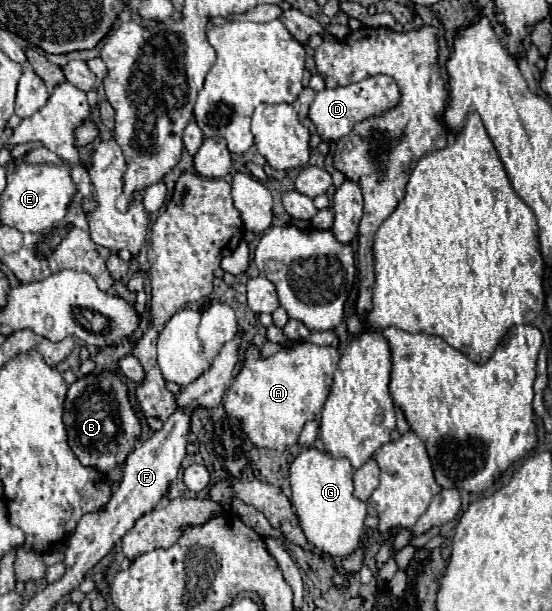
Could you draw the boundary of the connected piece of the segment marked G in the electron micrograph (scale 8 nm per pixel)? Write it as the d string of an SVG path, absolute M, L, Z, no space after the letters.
M302 449L302 453L290 465L290 487L292 487L292 505L300 519L300 527L312 545L312 549L320 555L328 555L330 559L344 559L360 547L364 535L364 517L366 503L352 495L352 465L348 459L334 459L318 449Z

